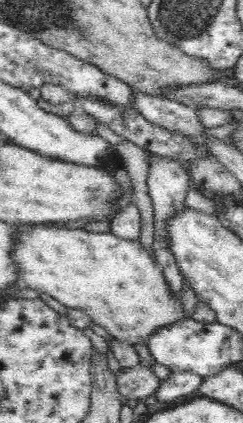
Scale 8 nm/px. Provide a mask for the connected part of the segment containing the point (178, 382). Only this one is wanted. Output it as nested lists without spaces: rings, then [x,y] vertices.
[[[171,372],[166,380],[161,382],[155,396],[160,402],[178,404],[183,398],[188,398],[192,392],[196,392],[202,384],[203,377],[194,372]]]

